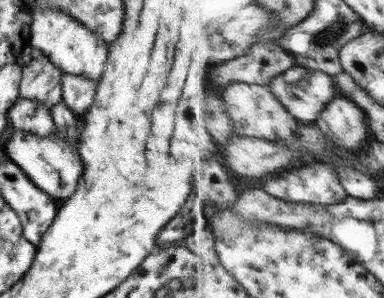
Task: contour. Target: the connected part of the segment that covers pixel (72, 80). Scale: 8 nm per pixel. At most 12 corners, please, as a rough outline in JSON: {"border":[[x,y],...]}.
{"border":[[65,73],[63,103],[78,115],[93,104],[98,80]]}

